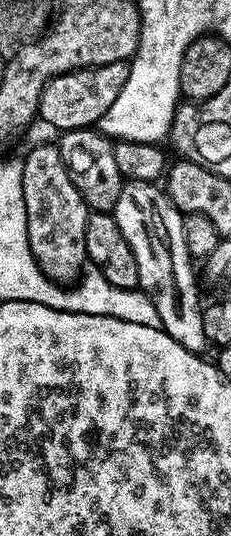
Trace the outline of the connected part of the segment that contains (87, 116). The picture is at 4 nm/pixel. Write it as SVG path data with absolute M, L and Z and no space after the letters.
M111 62L107 66L84 68L51 78L39 98L37 115L42 121L45 119L51 127L61 132L100 125L103 114L107 114L115 98L119 98L119 90L123 90L128 73L128 63Z

